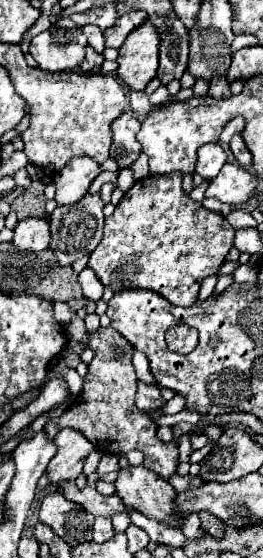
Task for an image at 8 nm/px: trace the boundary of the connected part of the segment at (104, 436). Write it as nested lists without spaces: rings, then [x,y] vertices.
[[[111,326],[99,328],[89,336],[89,346],[95,350],[95,358],[89,364],[89,372],[85,376],[85,388],[77,400],[71,402],[67,414],[59,418],[59,422],[47,422],[45,434],[53,438],[59,430],[71,428],[81,432],[99,452],[119,454],[123,450],[141,450],[145,454],[145,466],[153,472],[159,472],[163,478],[169,478],[177,472],[177,446],[173,442],[161,442],[155,436],[155,422],[151,422],[145,414],[135,410],[135,390],[137,376],[131,364],[133,346]]]

